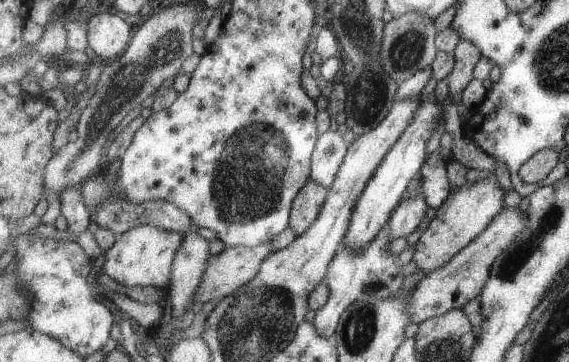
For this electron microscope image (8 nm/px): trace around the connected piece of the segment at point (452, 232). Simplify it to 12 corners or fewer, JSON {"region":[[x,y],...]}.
{"region":[[493,179],[452,186],[414,246],[425,275],[449,264],[504,211]]}

